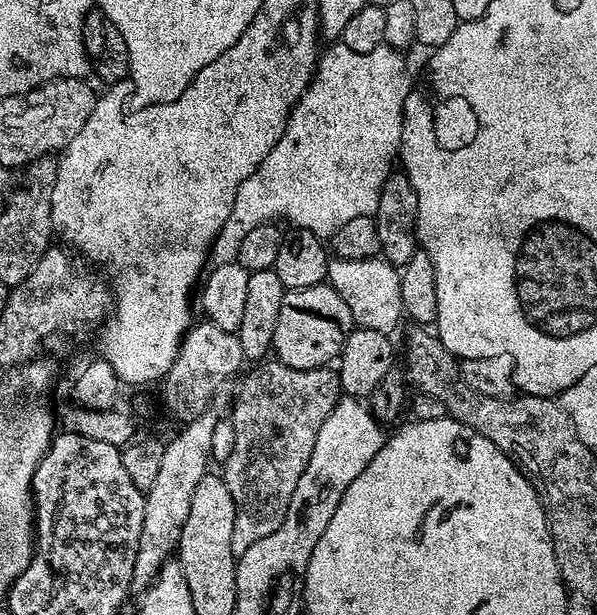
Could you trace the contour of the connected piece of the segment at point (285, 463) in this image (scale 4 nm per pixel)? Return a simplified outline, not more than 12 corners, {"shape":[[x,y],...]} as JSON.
{"shape":[[266,359],[232,405],[220,469],[235,555],[284,523],[320,423],[330,367]]}

